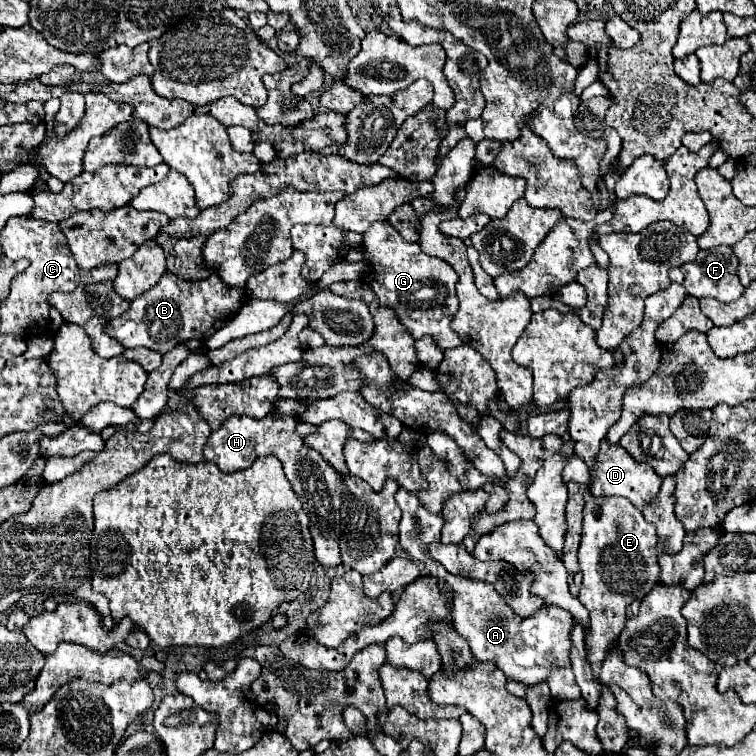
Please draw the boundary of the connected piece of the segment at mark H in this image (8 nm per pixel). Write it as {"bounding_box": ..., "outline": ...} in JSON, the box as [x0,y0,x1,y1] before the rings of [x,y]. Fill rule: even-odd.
{"bounding_box":[204,414,346,568],"outline":[[[268,414],[260,420],[254,420],[250,416],[230,416],[222,422],[222,426],[216,432],[208,436],[204,456],[206,460],[214,462],[222,472],[244,470],[252,466],[254,458],[260,456],[276,456],[282,462],[286,478],[290,480],[292,490],[302,502],[304,512],[310,516],[310,532],[314,538],[314,552],[318,562],[324,568],[340,566],[340,506],[346,488],[342,476],[320,456],[320,452],[308,448],[302,442],[302,436],[296,434],[296,420],[292,416]]]}

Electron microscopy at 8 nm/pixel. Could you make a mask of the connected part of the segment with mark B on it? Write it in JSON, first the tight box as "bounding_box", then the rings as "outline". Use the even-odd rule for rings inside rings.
{"bounding_box":[104,272,244,354],"outline":[[[166,272],[154,288],[132,300],[130,308],[122,316],[110,320],[104,326],[104,330],[120,346],[124,346],[124,332],[128,332],[128,346],[130,346],[130,332],[132,332],[132,348],[144,346],[164,354],[180,342],[208,340],[222,326],[222,320],[227,318],[229,322],[228,319],[234,315],[233,313],[239,312],[244,304],[244,293],[242,289],[225,285],[218,274],[212,274],[206,280],[192,282],[182,280],[172,272]]]}

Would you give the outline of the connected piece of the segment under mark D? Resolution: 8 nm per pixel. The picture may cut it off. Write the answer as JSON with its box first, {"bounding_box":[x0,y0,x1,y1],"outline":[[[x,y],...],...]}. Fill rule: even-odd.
{"bounding_box":[590,440,662,510],"outline":[[[606,440],[600,444],[598,456],[594,466],[590,468],[590,492],[594,496],[624,496],[628,498],[638,510],[644,510],[650,500],[658,494],[662,486],[662,478],[650,470],[648,464],[638,464],[628,456],[628,452],[622,446],[612,446]]]}

